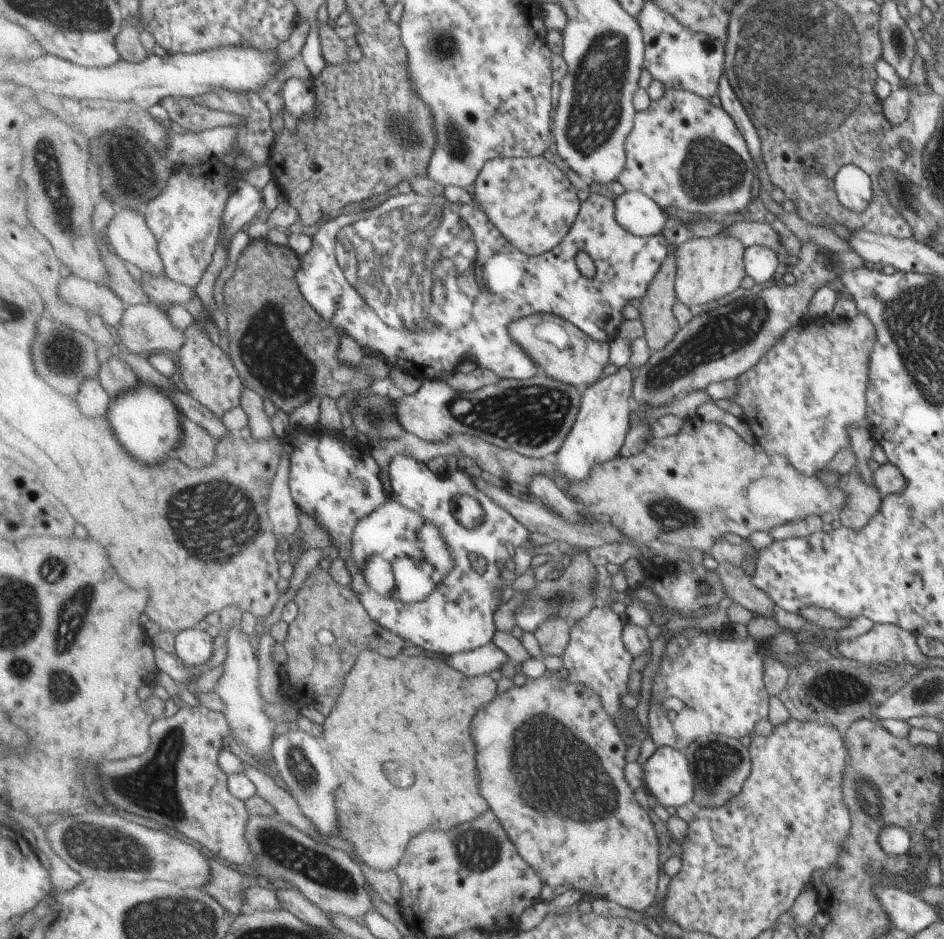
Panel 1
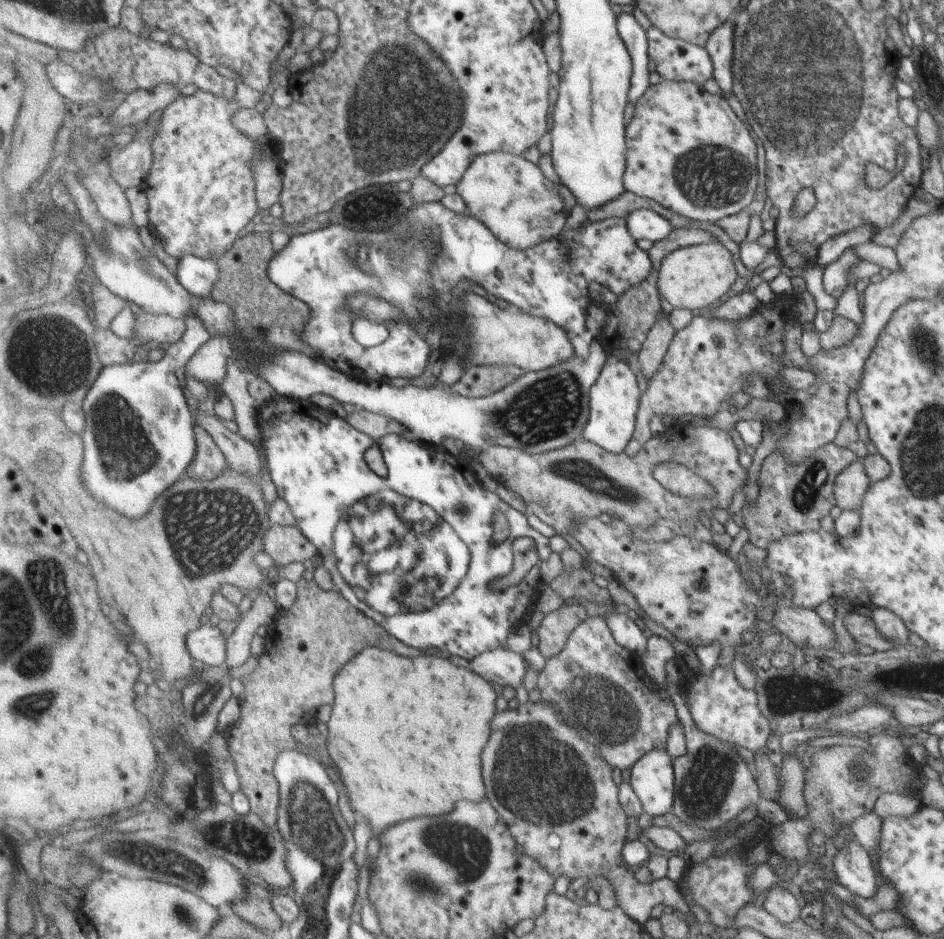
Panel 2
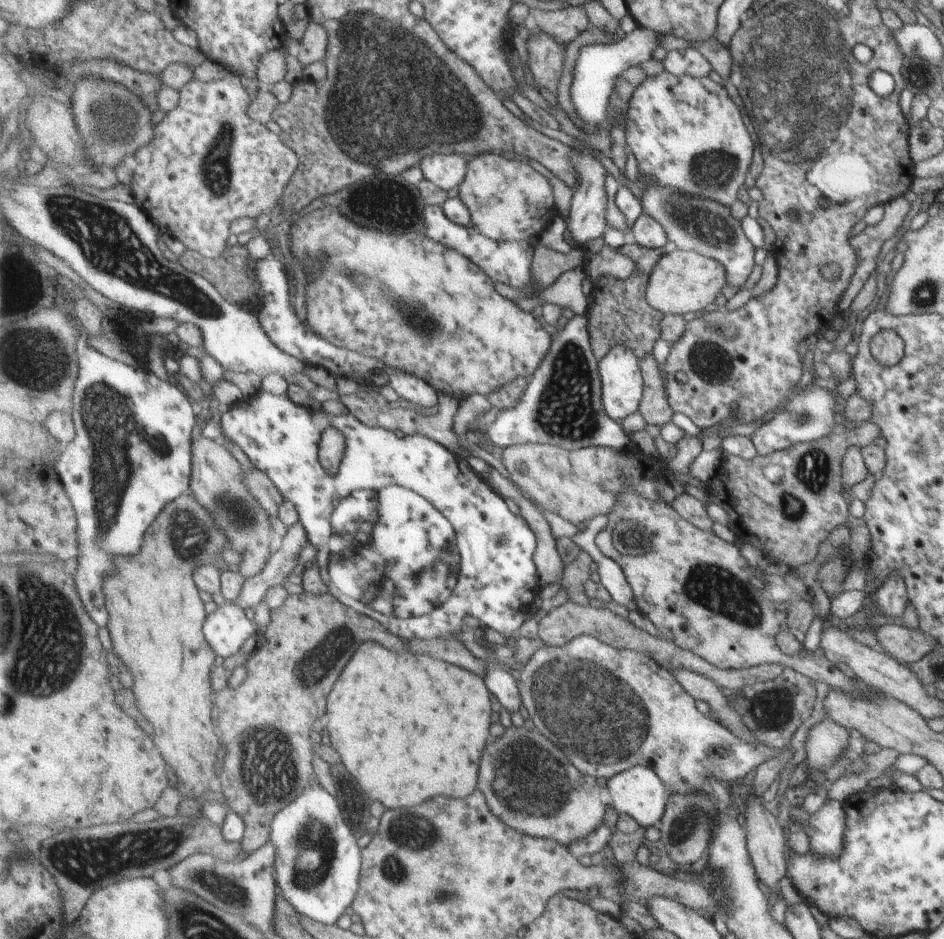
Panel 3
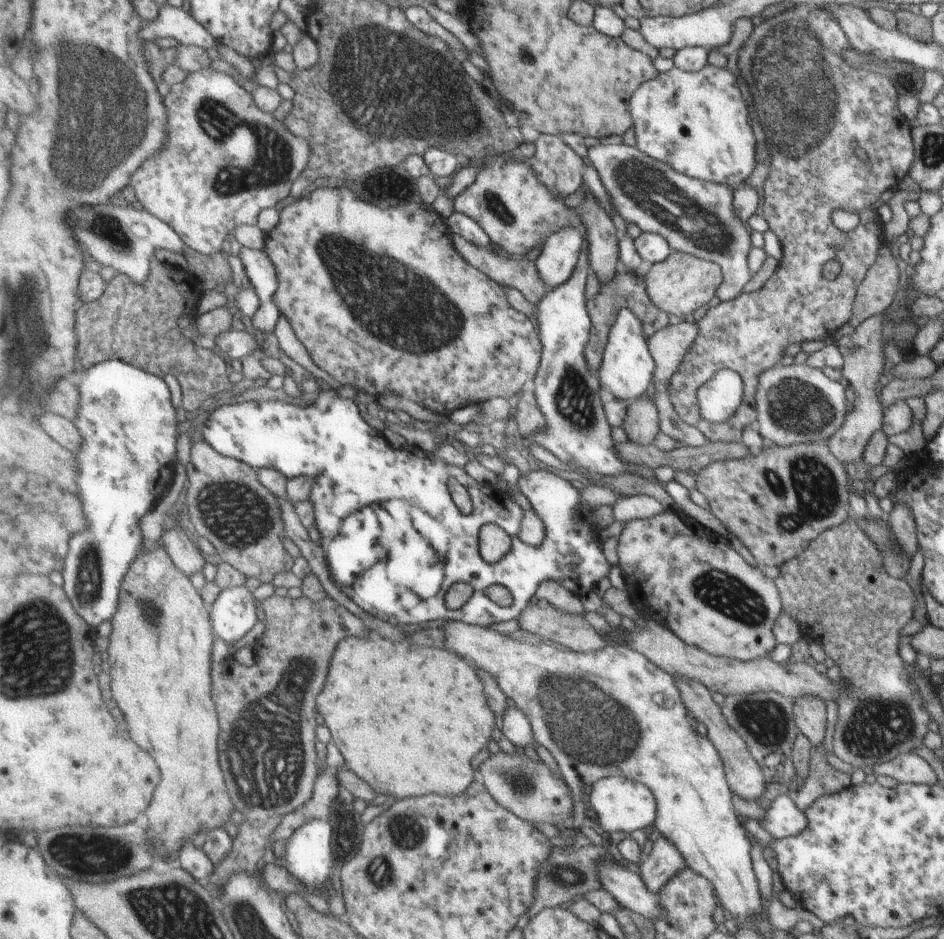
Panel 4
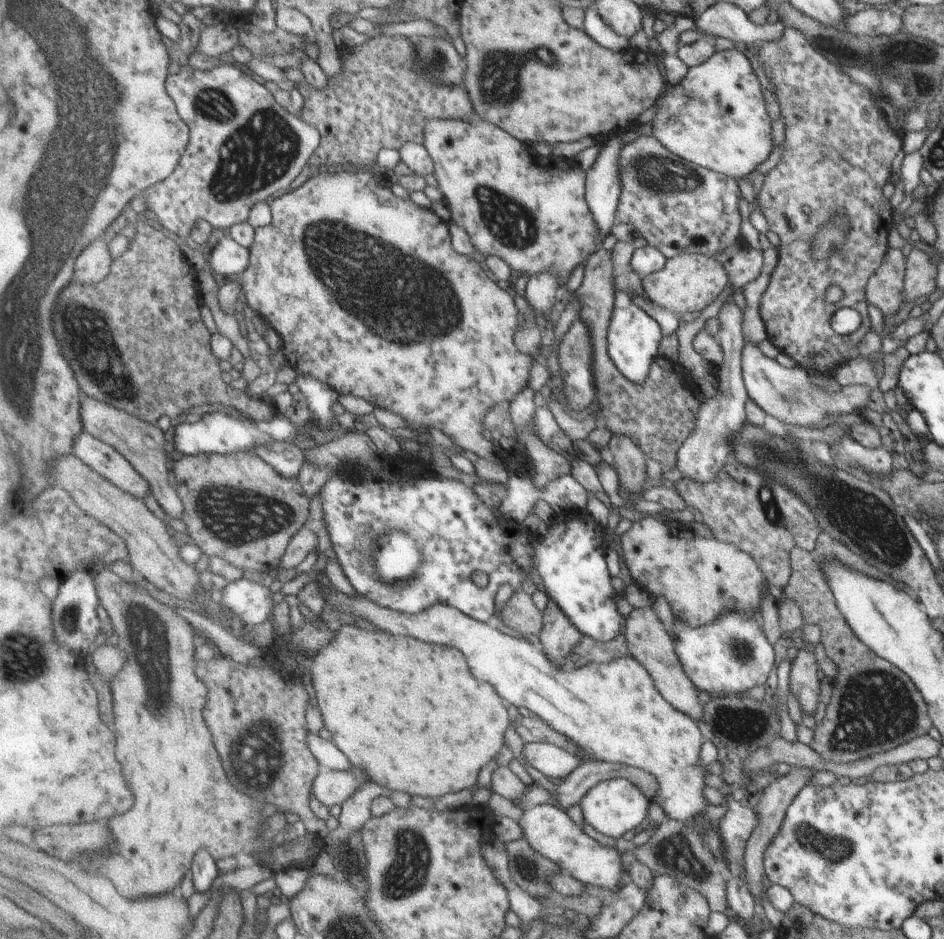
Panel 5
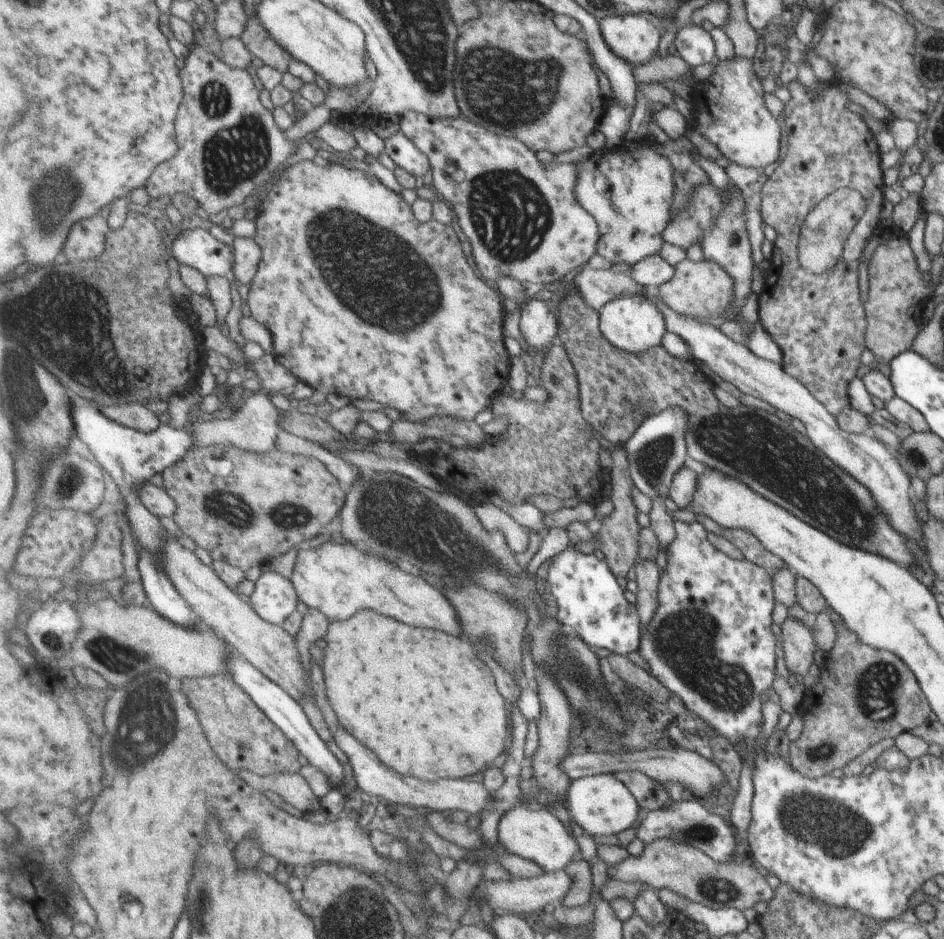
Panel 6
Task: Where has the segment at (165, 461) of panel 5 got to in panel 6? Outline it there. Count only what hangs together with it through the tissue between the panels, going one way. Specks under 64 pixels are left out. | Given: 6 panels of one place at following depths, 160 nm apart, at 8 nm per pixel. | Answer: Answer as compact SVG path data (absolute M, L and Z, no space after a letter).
M129 402L122 405L105 404L98 406L100 413L107 415L120 425L128 426L144 433L155 432L159 425L159 418L152 413L149 408L145 408L143 404L137 402Z

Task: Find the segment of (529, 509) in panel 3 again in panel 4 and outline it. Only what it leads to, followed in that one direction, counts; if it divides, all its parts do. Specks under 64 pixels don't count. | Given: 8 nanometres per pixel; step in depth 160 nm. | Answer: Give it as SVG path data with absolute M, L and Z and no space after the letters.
M545 580L539 586L539 592L535 592L536 599L545 599L550 605L558 610L563 610L565 614L575 614L575 616L585 616L585 606L581 604L581 596L576 592L571 592L561 582L557 580Z

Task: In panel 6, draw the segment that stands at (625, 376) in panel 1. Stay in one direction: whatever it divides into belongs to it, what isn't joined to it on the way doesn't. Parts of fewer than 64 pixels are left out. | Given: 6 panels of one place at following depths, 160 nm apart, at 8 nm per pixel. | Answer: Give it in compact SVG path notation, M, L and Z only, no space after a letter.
M641 295L613 299L603 307L603 310L600 310L600 319L603 334L607 336L610 343L619 345L624 351L636 352L636 355L653 350L655 345L661 343L661 338L667 331L666 318L662 310L658 308L655 301Z

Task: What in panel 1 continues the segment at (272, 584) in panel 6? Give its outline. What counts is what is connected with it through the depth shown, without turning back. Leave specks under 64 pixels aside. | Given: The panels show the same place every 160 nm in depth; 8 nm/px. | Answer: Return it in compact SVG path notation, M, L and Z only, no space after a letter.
M187 629L175 636L176 655L183 663L191 666L205 666L213 658L213 638L208 629Z

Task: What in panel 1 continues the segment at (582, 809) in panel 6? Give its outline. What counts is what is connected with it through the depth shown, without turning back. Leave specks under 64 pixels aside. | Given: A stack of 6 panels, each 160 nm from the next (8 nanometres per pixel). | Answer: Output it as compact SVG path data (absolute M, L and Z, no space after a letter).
M659 748L643 764L645 785L650 792L653 803L662 804L665 808L677 808L677 806L689 806L691 797L694 795L694 783L692 782L691 762L679 749Z

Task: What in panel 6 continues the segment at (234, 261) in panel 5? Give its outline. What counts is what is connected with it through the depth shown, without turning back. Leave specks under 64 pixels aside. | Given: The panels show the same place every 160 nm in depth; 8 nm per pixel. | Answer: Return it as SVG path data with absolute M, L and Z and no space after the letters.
M203 228L181 230L172 241L173 256L183 265L196 268L205 276L230 276L231 250Z

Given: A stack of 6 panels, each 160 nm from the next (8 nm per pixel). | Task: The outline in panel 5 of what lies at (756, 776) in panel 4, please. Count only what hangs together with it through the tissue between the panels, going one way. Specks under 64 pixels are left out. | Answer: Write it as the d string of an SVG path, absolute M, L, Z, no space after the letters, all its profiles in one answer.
M651 605L632 609L629 614L625 634L629 652L643 664L647 672L650 672L657 685L658 692L674 705L679 712L686 713L693 720L697 717L702 718L701 706L697 702L698 691L686 677L686 674L683 674L673 650L672 640L667 635L665 628L661 625Z

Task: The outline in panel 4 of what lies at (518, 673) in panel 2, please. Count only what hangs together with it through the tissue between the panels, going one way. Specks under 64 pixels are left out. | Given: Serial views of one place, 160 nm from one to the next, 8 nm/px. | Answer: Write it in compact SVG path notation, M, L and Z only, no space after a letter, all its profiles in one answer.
M512 703L500 718L503 722L503 735L515 746L516 750L518 748L523 750L527 746L533 747L537 744L531 722L527 720L519 706Z

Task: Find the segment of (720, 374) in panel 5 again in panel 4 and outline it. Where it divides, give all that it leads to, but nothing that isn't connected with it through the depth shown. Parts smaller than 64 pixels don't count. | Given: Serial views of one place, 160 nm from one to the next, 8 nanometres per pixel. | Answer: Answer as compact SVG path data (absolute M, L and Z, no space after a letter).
M593 145L587 148L587 157L600 175L602 186L609 193L613 206L624 222L633 222L642 233L659 234L672 251L689 254L719 266L723 272L723 283L718 288L716 303L733 302L733 298L743 292L743 286L752 275L747 268L747 255L752 245L744 223L739 220L739 216L733 210L734 192L730 186L703 182L703 180L695 180L685 174L679 174L671 166L643 154L636 145Z

